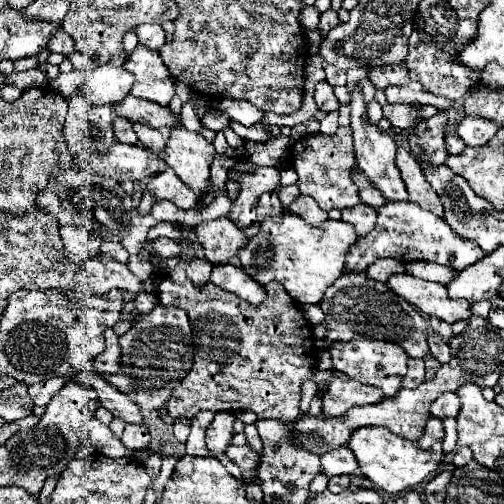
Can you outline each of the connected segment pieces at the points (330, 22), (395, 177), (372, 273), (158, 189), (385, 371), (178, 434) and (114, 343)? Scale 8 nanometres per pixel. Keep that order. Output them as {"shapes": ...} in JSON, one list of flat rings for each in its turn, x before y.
{"shapes":[[[328,9,320,15,320,23,318,23,318,29,322,31,322,35,326,35,334,25,338,25,340,19,338,19,338,11,336,9]],[[354,85,354,91,350,93,352,101,350,101,350,109,352,109,352,129,354,129,354,149,356,149,356,159,358,159,358,167,360,171,364,171,364,175,378,187,382,189,382,195,388,201,406,201,408,199,408,191,406,185,398,173,398,167,394,165,394,157,396,157,396,143,394,139,380,131,378,125,370,123,368,113,366,113,366,103,364,103,364,95,360,85]],[[378,259,378,261,374,261,374,265,370,265,366,269,366,275,384,283,384,281,388,281,390,275,402,273,402,271,404,271,404,263,402,261,396,261,396,259]],[[168,167,166,171,150,177,150,181,148,181,146,189,144,189,142,201,138,205,138,213,148,215,152,211,154,203,158,203,162,199,172,201,180,209,192,209,194,205,198,205,200,197,178,179,174,169]],[[356,335,352,341,334,341,330,347,330,357,332,357,332,367,342,371,344,375,358,379,360,383,378,387,384,397,394,397,398,393,398,389,402,387,402,379,406,375,406,363,408,363,408,353,390,341,378,341,378,339,370,339,364,335]],[[178,419,174,421,174,437,178,443,186,443,190,433,190,421,188,419]],[[106,329,104,339,106,339,106,349,94,361,96,371,100,371,100,373,120,373,118,335,114,333,114,329]]]}

